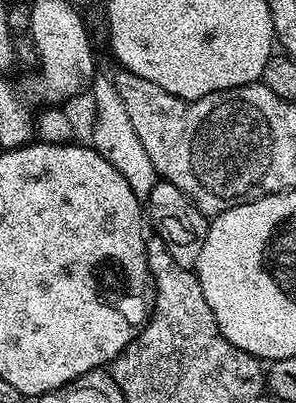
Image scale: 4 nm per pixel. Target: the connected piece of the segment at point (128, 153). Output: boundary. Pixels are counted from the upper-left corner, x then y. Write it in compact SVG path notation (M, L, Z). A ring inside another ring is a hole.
M95 75L92 85L94 92L94 140L92 146L116 170L120 170L120 175L124 177L124 182L132 188L132 194L140 198L149 198L152 190L158 185L160 179L158 172L152 166L152 158L148 158L148 153L144 150L144 145L140 143L140 137L136 130L132 130L132 121L128 118L128 110L124 110L124 102L120 102L120 94L114 88L114 81L109 75Z

